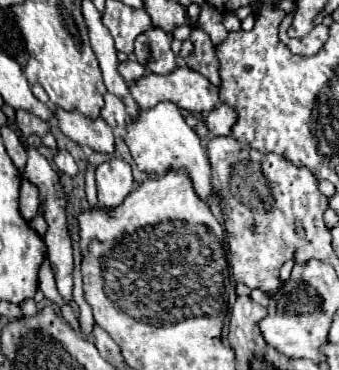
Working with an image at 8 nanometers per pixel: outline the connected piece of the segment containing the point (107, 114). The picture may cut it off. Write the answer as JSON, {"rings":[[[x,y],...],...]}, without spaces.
{"rings":[[[105,93],[105,107],[101,109],[101,117],[111,125],[111,127],[117,127],[117,125],[123,125],[127,121],[127,113],[125,113],[125,105],[119,97],[111,95],[111,93]]]}

